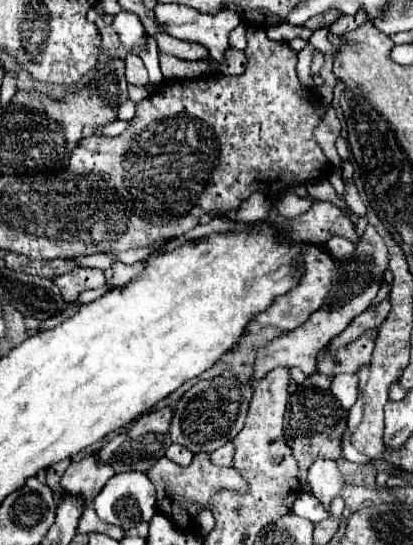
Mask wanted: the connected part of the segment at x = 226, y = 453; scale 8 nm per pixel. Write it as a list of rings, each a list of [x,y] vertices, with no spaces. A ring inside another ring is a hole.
[[[226,443],[224,447],[210,453],[210,461],[216,463],[216,465],[226,465],[228,467],[232,463],[232,455],[234,455],[234,445]]]

